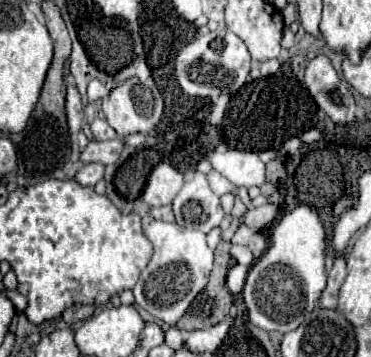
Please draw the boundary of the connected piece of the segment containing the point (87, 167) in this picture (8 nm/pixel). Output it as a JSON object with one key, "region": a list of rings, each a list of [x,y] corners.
{"region":[[[83,163],[73,175],[73,181],[77,181],[83,187],[93,187],[103,177],[103,169],[105,167],[101,163]]]}

